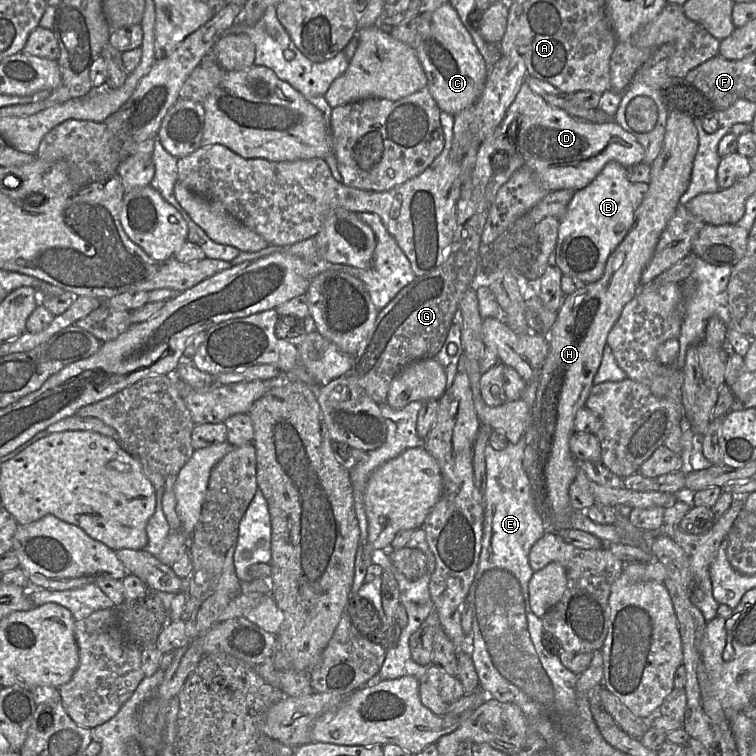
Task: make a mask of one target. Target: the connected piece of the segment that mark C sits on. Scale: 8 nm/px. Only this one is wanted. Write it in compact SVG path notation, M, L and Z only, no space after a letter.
M450 2L421 14L414 44L432 96L441 111L456 115L472 106L486 85L490 68Z

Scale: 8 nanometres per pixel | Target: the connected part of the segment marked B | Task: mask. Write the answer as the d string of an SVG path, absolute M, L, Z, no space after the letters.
M608 162L586 187L575 191L565 214L560 219L555 248L555 261L563 275L584 284L598 281L611 253L623 241L634 222L628 190L631 182L620 163Z

